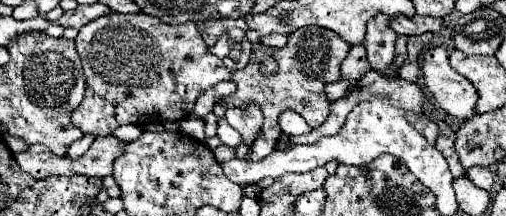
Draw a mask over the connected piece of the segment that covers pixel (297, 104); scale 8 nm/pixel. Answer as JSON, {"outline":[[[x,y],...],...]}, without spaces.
{"outline":[[[318,26],[298,28],[296,32],[292,32],[288,36],[288,44],[284,48],[280,48],[280,50],[274,48],[274,58],[278,60],[278,72],[274,76],[262,76],[258,72],[258,64],[262,62],[266,52],[270,52],[270,46],[252,44],[252,54],[250,54],[248,66],[242,70],[232,70],[232,80],[236,82],[238,90],[231,96],[218,100],[226,108],[238,108],[238,106],[242,108],[248,104],[260,106],[260,110],[264,114],[264,126],[262,126],[260,136],[256,138],[256,142],[250,148],[250,160],[256,160],[256,162],[270,156],[276,148],[276,142],[280,136],[280,126],[278,126],[280,112],[294,110],[312,128],[318,128],[328,118],[332,102],[328,100],[324,88],[326,88],[326,84],[340,80],[340,64],[348,56],[350,46],[336,32],[330,32],[326,28],[318,28]]]}

